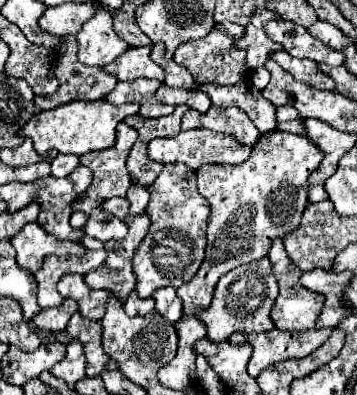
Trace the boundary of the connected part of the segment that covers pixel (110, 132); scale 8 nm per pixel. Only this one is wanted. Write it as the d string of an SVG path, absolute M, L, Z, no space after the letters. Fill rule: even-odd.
M74 100L54 110L34 114L22 128L20 136L28 136L34 142L34 150L38 154L46 154L48 150L58 150L62 154L76 154L82 156L86 152L98 152L114 146L116 140L116 126L130 114L138 112L138 104L124 104L114 106L106 100Z

